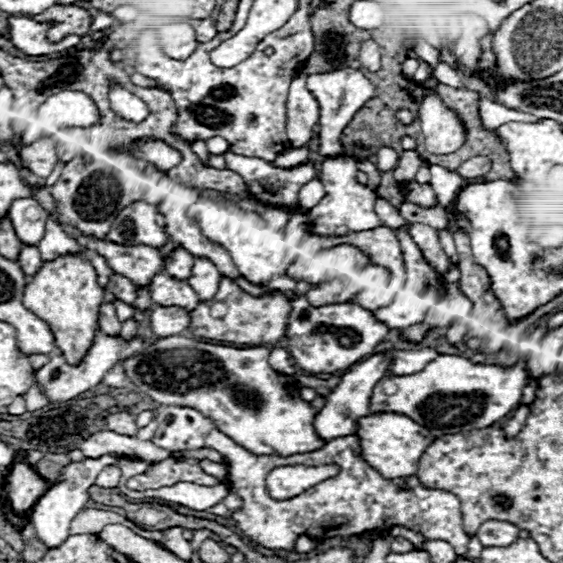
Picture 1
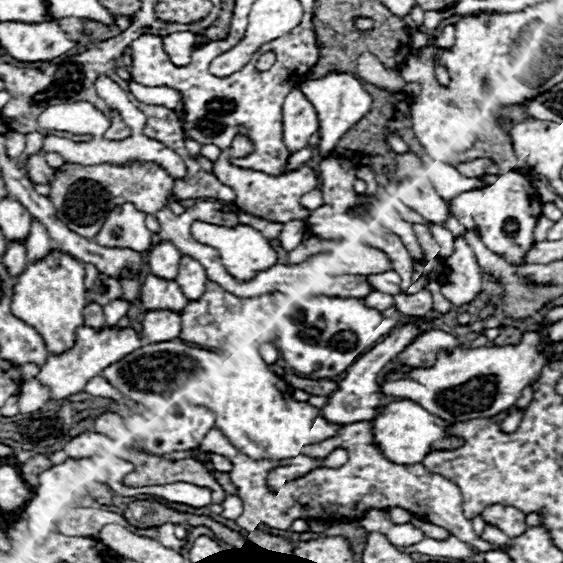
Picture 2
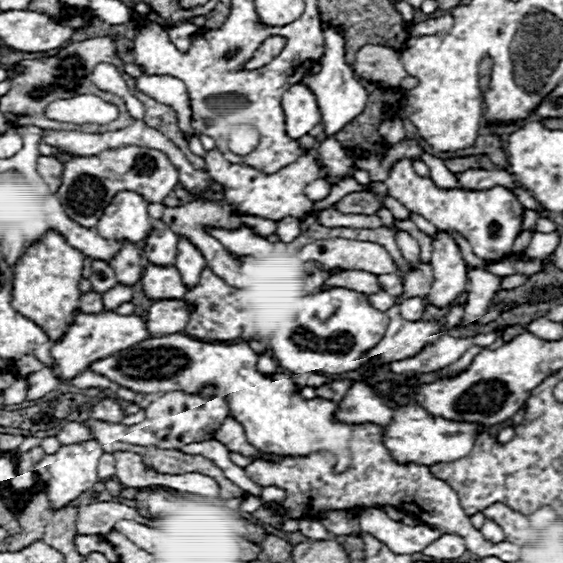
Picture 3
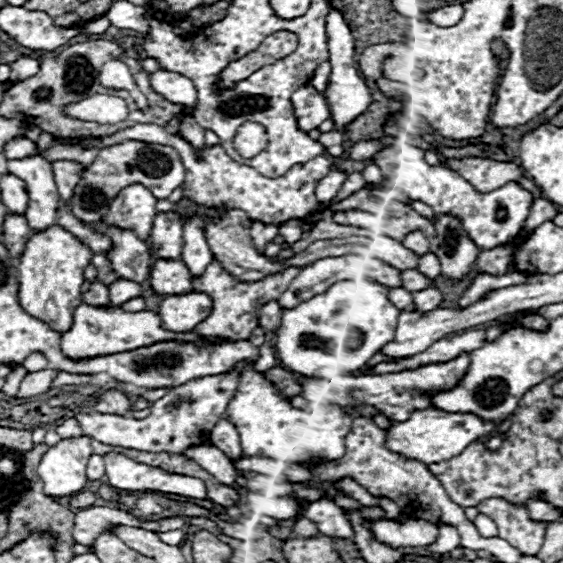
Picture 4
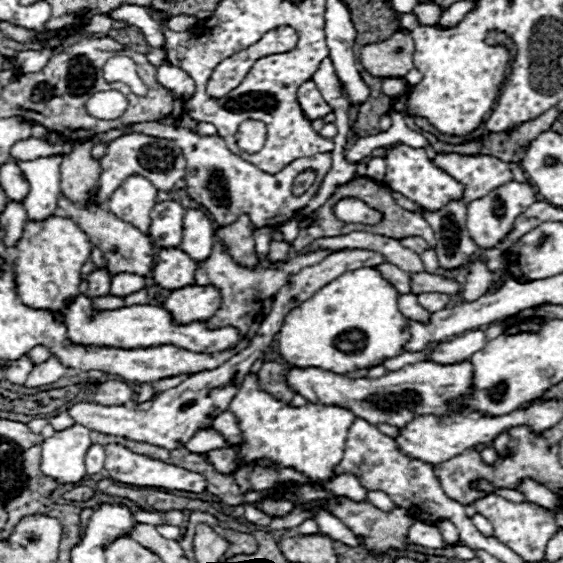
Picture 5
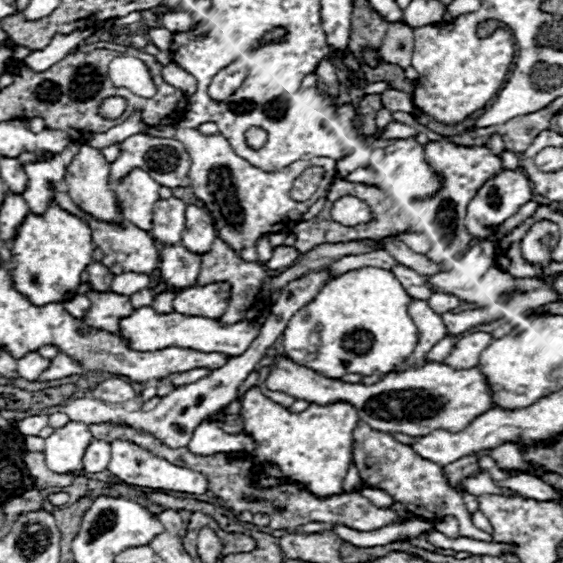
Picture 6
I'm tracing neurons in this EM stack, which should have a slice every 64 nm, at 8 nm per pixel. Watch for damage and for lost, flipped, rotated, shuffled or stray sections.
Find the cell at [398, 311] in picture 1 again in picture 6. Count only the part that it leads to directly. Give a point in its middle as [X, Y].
[441, 302]

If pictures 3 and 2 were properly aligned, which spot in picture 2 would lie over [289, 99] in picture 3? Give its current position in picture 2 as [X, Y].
[290, 105]

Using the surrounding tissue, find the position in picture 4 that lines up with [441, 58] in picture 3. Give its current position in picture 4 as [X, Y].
[450, 52]

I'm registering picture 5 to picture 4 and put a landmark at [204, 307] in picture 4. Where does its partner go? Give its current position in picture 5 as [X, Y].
[205, 304]

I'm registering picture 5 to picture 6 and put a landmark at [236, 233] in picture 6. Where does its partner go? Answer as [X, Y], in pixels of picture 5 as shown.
[233, 230]

